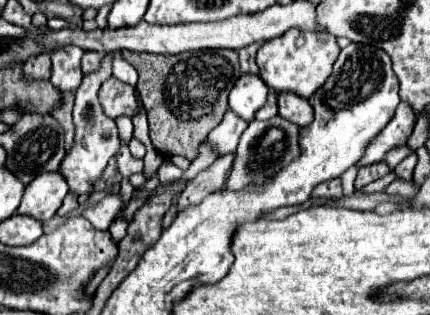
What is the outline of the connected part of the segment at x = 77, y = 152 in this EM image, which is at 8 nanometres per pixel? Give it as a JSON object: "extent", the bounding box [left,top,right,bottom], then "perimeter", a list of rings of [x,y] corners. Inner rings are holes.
{"extent":[60,51,120,195],"perimeter":[[[110,51],[110,55],[104,55],[100,67],[96,71],[88,73],[88,75],[84,75],[84,79],[82,79],[78,91],[76,91],[76,101],[74,101],[76,143],[60,165],[60,171],[70,185],[70,191],[76,193],[76,195],[92,193],[92,181],[96,181],[102,175],[110,157],[114,157],[118,147],[120,147],[116,123],[104,115],[104,111],[98,103],[98,89],[112,75],[112,59],[114,59],[114,51]]]}

